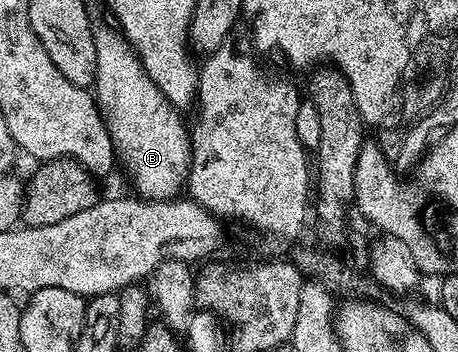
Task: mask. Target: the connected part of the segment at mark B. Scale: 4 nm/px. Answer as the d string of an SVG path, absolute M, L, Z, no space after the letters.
M95 16L90 23L92 43L96 43L96 75L92 92L98 103L98 112L106 124L106 130L114 144L116 161L126 168L130 181L134 184L133 192L139 198L148 201L169 201L183 192L190 175L190 133L188 125L182 122L183 114L175 109L167 97L152 83L152 79L144 71L138 52L131 47L128 39L122 34L117 24Z

